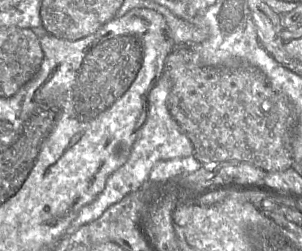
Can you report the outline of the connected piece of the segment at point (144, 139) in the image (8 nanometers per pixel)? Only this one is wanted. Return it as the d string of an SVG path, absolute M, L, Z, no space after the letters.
M162 76L147 96L147 118L137 133L128 160L114 171L108 178L103 191L91 203L85 205L65 232L66 235L75 233L82 226L97 220L112 205L121 201L129 193L136 191L149 182L153 166L162 160L183 158L193 155L193 145L168 109L168 97L171 81Z

